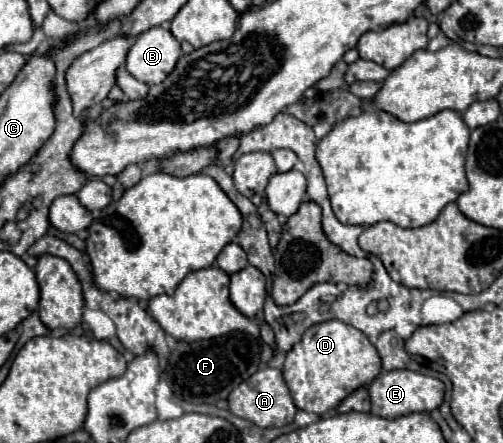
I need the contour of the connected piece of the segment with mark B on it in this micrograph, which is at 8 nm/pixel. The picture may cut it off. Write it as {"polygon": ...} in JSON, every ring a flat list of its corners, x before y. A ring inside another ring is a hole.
{"polygon":[[154,26,142,32,130,46,126,56,128,72,146,84,158,84,174,70,178,58,182,56,180,42,170,30]]}

